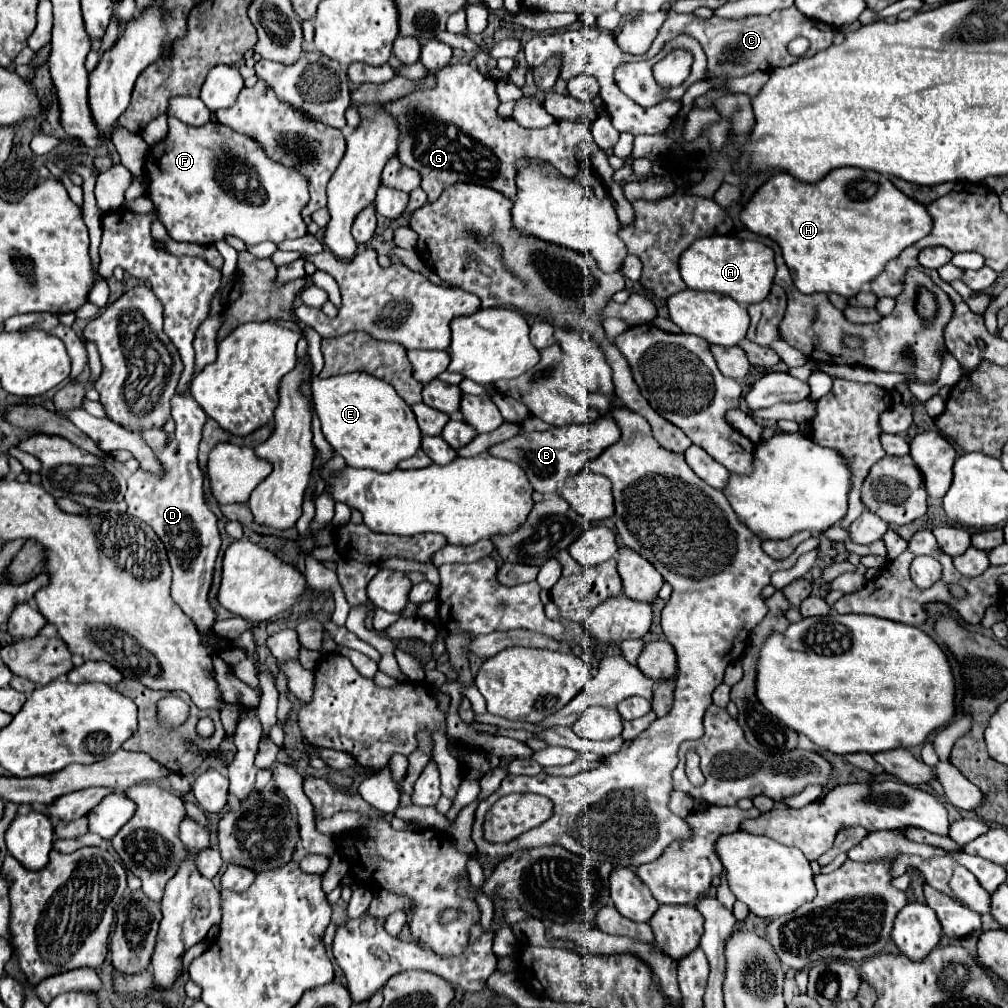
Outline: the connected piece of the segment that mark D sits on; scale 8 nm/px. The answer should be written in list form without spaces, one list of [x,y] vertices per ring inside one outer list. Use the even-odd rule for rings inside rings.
[[[191,383],[183,393],[175,393],[171,399],[171,419],[175,421],[175,435],[167,449],[157,451],[157,457],[165,465],[163,477],[145,475],[145,471],[135,471],[127,479],[125,503],[127,513],[143,519],[165,543],[169,563],[173,569],[171,597],[183,609],[183,613],[197,625],[199,633],[205,637],[213,651],[223,647],[213,625],[217,623],[217,613],[211,607],[209,591],[215,573],[215,561],[221,549],[221,535],[217,529],[217,515],[207,507],[203,497],[203,473],[197,465],[197,449],[201,441],[201,429],[207,421],[205,411],[195,403],[191,395]]]

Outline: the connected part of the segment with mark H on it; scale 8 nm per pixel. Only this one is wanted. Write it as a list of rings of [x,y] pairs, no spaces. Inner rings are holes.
[[[841,167],[841,169],[837,169],[837,171],[831,171],[829,175],[825,175],[825,177],[823,177],[821,181],[817,181],[817,183],[801,183],[801,181],[797,181],[793,175],[789,175],[789,173],[777,173],[777,175],[773,175],[769,181],[765,181],[765,185],[761,185],[761,187],[753,193],[751,201],[741,209],[739,219],[741,219],[741,223],[743,223],[747,229],[751,229],[751,231],[757,233],[757,235],[765,235],[765,237],[773,239],[773,241],[781,247],[783,259],[785,259],[785,263],[787,263],[787,267],[789,267],[789,271],[791,271],[791,275],[793,275],[795,287],[797,287],[801,293],[807,293],[807,295],[811,295],[811,293],[839,293],[839,295],[843,295],[843,297],[853,297],[853,295],[857,295],[871,279],[875,279],[875,277],[883,271],[883,267],[885,267],[885,263],[887,263],[889,259],[897,257],[905,247],[913,245],[915,241],[919,241],[921,237],[925,237],[925,235],[931,231],[929,213],[927,213],[925,207],[921,207],[921,203],[917,203],[917,201],[909,199],[907,195],[903,195],[901,191],[897,191],[897,187],[893,187],[893,183],[891,183],[885,175],[877,175],[875,171],[873,171],[873,183],[871,183],[871,171],[857,169],[857,167]]]

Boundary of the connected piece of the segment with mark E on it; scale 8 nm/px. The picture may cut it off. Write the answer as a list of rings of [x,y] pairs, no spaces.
[[[315,367],[312,372],[315,411],[319,415],[325,439],[349,467],[365,467],[379,473],[389,473],[399,461],[417,453],[421,447],[421,429],[417,427],[411,407],[389,383],[369,373],[347,373],[341,377],[321,379],[319,374],[322,368]]]

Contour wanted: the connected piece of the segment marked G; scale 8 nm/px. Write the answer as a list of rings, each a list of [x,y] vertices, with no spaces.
[[[447,65],[437,71],[437,87],[435,89],[419,89],[413,95],[407,95],[399,101],[389,101],[385,107],[389,113],[393,113],[403,131],[401,139],[401,151],[399,161],[405,167],[415,169],[421,175],[421,187],[429,195],[429,201],[435,203],[443,189],[455,185],[455,183],[475,183],[483,187],[491,187],[499,193],[503,193],[509,199],[515,199],[517,187],[515,182],[515,162],[519,159],[549,159],[557,165],[557,169],[567,175],[575,177],[581,163],[585,159],[591,159],[597,153],[597,143],[593,141],[591,129],[581,121],[555,121],[543,129],[525,129],[513,119],[501,119],[497,115],[497,95],[495,95],[495,83],[493,79],[481,75],[477,69],[469,65]]]

